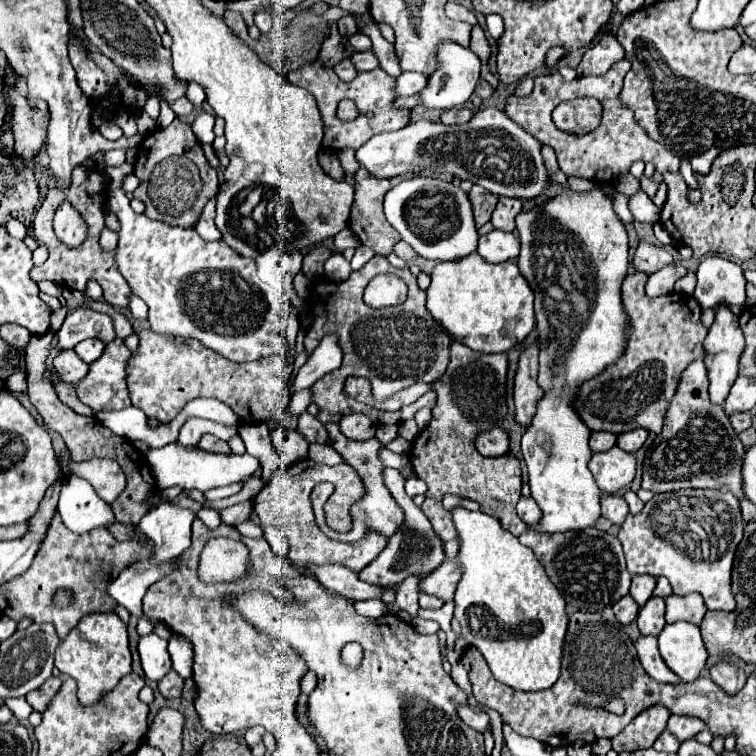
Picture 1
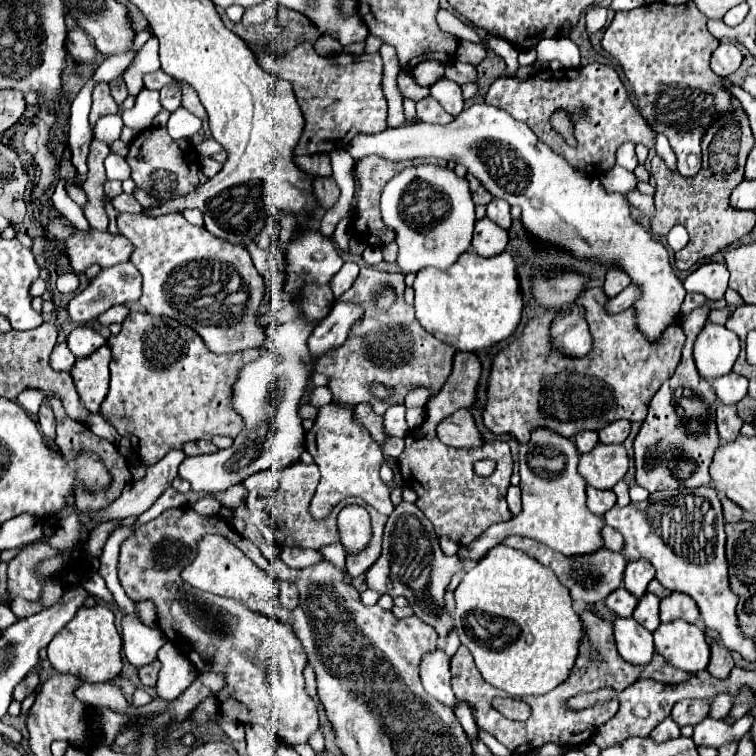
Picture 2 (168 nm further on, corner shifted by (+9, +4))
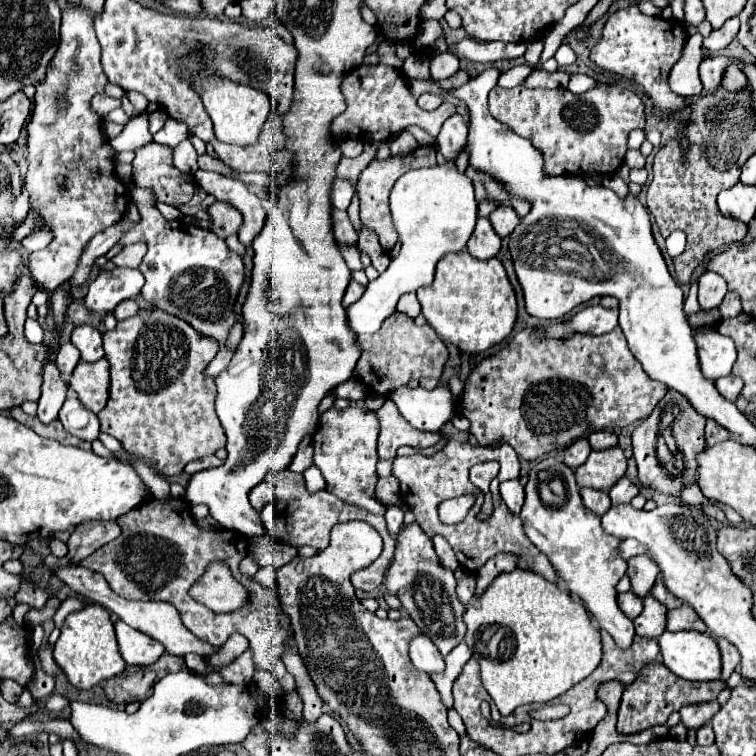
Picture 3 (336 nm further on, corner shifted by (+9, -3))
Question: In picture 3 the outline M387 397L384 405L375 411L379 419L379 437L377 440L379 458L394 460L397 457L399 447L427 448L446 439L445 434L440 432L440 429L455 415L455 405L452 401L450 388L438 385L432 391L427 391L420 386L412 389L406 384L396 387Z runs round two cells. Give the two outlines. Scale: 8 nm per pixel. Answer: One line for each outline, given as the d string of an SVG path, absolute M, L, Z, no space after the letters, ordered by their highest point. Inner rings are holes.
M406 385L396 387L387 396L411 427L429 433L440 432L447 421L455 415L450 388L438 385L432 391L423 387L412 389Z
M389 398L384 405L375 411L379 419L379 437L377 450L379 458L394 460L399 447L411 446L427 448L446 439L442 432L429 433L410 426L402 417L398 407Z

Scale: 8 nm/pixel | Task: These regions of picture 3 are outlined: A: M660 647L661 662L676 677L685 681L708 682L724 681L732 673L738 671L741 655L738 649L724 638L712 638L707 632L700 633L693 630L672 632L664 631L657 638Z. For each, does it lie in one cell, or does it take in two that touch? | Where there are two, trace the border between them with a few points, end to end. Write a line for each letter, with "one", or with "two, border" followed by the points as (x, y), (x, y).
A: two, border (717, 638), (716, 641), (721, 658), (720, 678), (722, 680)

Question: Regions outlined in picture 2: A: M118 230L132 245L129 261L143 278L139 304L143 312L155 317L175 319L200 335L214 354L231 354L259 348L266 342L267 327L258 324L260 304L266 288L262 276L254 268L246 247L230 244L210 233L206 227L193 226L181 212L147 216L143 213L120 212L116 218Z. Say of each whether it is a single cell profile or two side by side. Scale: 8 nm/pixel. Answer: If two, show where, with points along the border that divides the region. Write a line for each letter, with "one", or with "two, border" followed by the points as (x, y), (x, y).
A: one

